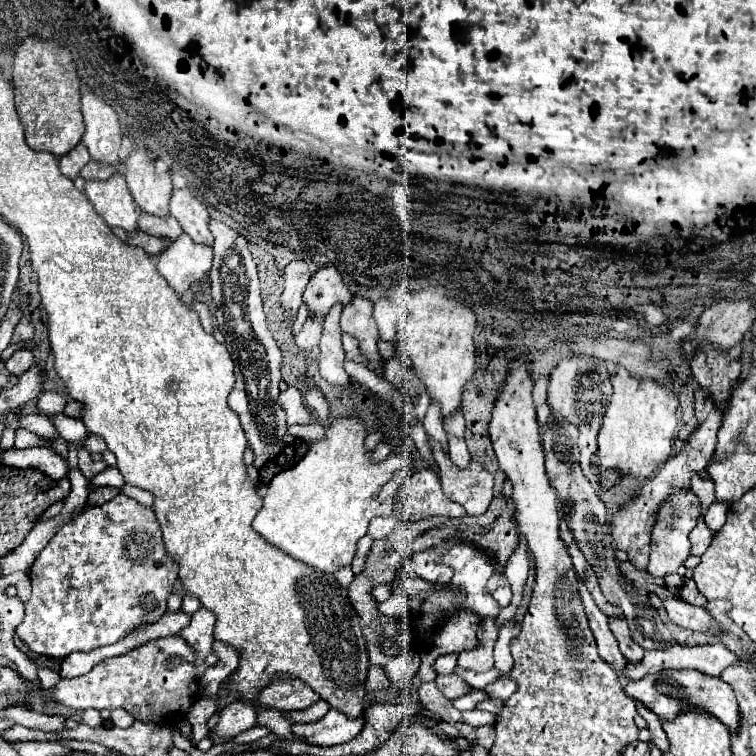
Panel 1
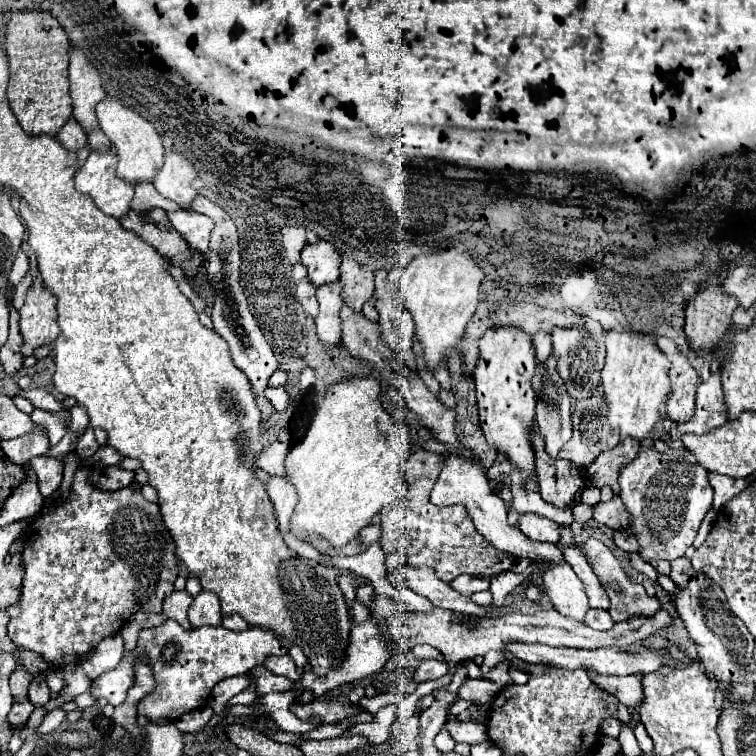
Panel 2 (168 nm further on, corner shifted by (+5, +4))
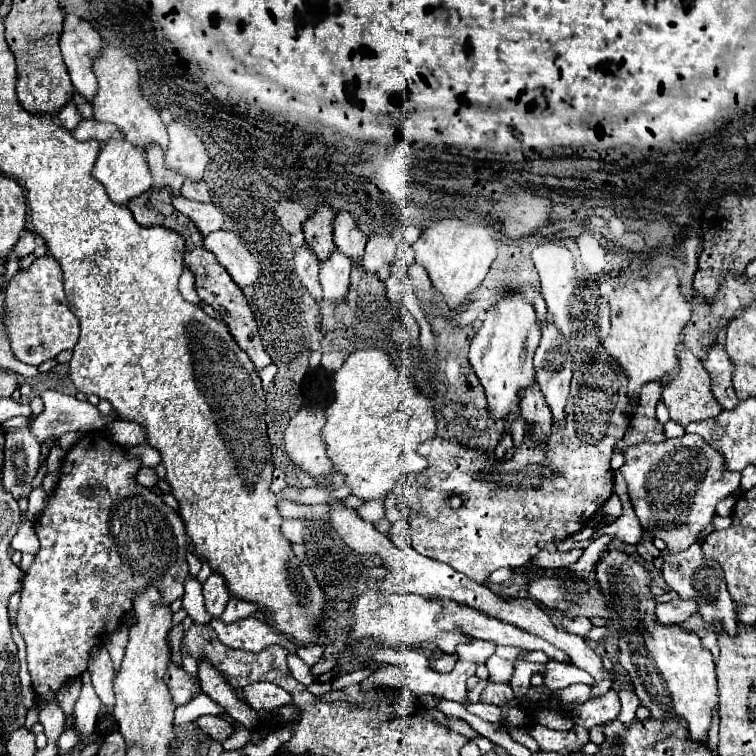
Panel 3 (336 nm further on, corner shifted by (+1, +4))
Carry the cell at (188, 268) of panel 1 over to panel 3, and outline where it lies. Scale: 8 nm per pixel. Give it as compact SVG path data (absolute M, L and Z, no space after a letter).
M182 196L172 200L172 204L180 214L188 216L196 224L196 228L200 230L202 236L208 236L210 232L216 232L222 228L222 212L214 204L192 202Z

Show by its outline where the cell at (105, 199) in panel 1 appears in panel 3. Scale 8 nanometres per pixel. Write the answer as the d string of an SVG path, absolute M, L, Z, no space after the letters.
M112 138L100 150L100 154L96 158L96 164L92 168L92 176L106 188L106 194L114 204L128 204L132 198L138 198L142 192L146 192L152 184L144 152L134 148L130 142L126 142L122 138L120 140Z

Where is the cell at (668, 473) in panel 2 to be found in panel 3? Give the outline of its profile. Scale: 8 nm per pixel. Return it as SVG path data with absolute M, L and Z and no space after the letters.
M684 434L682 438L664 440L660 444L636 444L626 448L620 472L628 484L642 528L666 542L666 554L688 550L712 522L716 504L740 488L740 472L726 470L720 452L696 434Z

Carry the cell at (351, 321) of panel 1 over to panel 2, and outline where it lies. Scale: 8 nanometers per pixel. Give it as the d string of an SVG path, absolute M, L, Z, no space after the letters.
M344 254L340 264L340 280L344 284L342 288L344 302L350 304L360 314L362 304L374 294L372 272L366 266L358 264L358 260L352 254Z

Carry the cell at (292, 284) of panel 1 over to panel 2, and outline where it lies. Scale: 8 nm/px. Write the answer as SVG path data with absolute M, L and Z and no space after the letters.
M284 226L282 228L282 250L284 250L284 260L292 266L294 262L300 260L300 248L310 240L308 232L304 226Z

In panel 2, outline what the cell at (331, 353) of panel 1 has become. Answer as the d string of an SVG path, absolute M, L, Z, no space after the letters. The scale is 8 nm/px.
M330 282L316 288L316 298L320 312L316 316L318 338L326 346L336 346L340 342L340 308L342 308L342 282Z

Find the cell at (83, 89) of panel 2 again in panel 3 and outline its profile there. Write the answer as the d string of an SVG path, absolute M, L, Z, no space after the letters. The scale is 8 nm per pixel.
M66 14L60 48L76 92L86 102L92 102L98 92L98 82L92 64L102 50L102 40L98 32L80 16Z

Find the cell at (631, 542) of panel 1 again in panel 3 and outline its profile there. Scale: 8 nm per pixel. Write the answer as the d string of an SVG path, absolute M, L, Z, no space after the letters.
M720 344L720 354L708 354L704 368L706 368L706 372L710 374L710 380L712 380L714 400L724 410L736 408L740 400L736 398L734 388L732 388L732 362L728 360L728 354L726 354L722 344Z

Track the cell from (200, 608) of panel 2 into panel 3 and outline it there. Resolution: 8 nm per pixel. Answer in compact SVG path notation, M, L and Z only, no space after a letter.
M210 574L210 578L204 582L204 600L206 600L206 612L212 616L212 618L220 618L220 614L224 612L228 600L230 600L230 594L228 594L228 588L224 584L224 578L220 574Z

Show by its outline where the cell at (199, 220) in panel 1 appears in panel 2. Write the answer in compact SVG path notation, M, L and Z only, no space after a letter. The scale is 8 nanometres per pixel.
M174 150L166 154L164 166L154 178L154 186L162 196L176 200L180 208L190 210L190 202L198 194L194 188L194 178L196 178L194 164Z

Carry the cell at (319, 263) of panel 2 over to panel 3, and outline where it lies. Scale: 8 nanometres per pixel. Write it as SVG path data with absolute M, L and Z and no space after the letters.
M320 206L306 222L304 222L304 236L306 246L312 250L312 254L318 258L318 262L328 260L328 256L336 250L336 244L332 240L332 208Z

